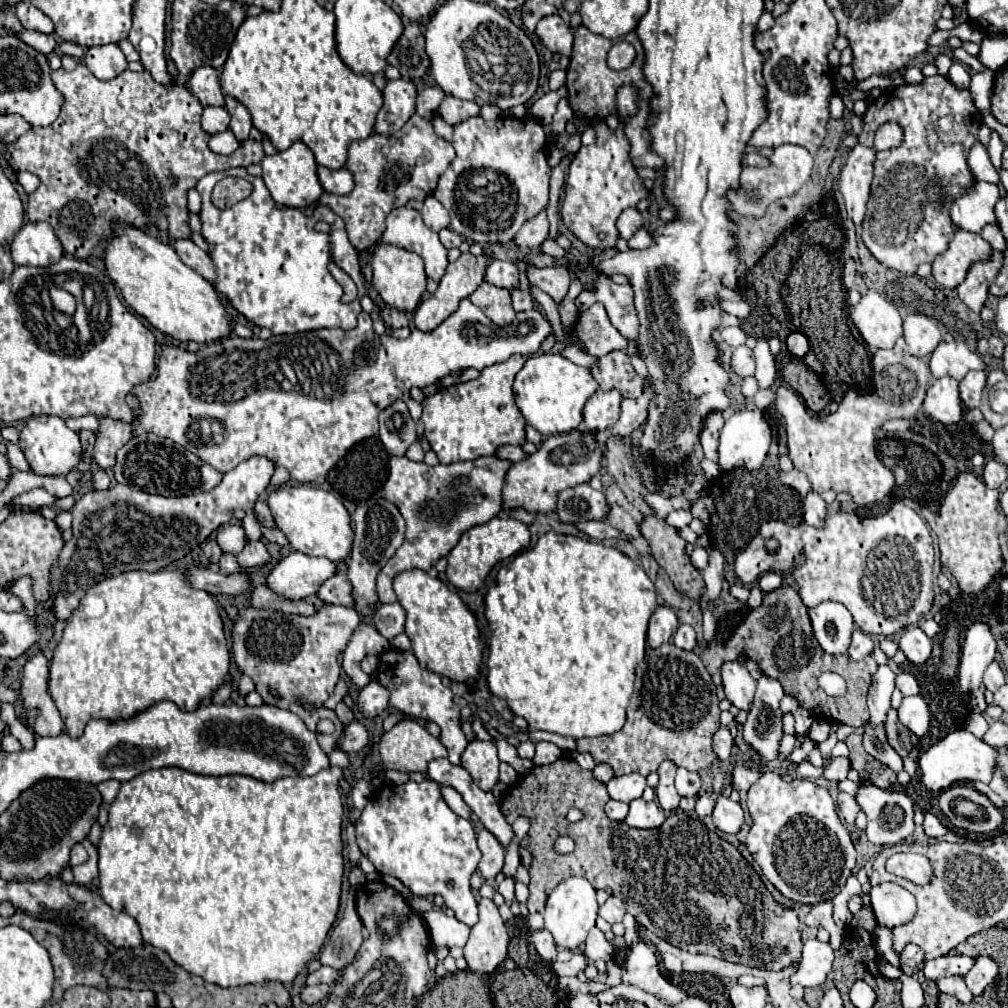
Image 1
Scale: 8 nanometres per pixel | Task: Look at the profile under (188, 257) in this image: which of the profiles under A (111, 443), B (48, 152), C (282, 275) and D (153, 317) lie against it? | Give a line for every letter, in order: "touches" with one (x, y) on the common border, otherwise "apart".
A: apart
B: touches (181, 238)
C: touches (214, 266)
D: touches (190, 266)

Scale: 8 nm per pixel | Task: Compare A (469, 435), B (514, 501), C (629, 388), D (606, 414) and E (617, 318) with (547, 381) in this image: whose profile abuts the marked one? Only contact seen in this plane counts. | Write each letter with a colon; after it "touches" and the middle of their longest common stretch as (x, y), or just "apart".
A: touches (514, 395)
B: touches (562, 433)
C: touches (594, 378)
D: touches (584, 406)
E: apart

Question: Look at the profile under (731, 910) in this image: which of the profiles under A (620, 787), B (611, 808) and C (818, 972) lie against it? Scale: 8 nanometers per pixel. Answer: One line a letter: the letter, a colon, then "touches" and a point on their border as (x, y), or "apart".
A: touches (607, 790)
B: touches (608, 816)
C: touches (800, 953)

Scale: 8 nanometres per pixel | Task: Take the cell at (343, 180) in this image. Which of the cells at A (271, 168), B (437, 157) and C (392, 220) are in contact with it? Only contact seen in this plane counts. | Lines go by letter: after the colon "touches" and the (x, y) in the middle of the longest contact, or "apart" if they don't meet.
A: touches (319, 180)
B: touches (347, 192)
C: apart

